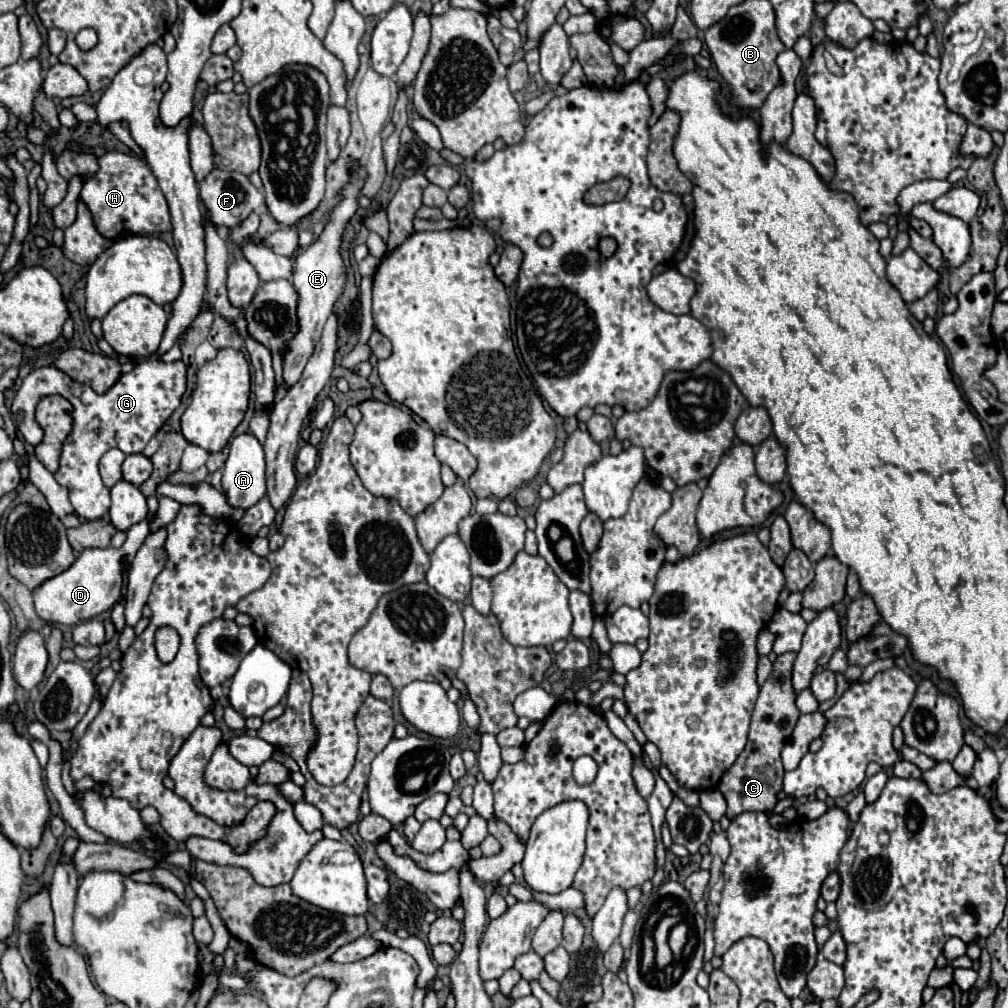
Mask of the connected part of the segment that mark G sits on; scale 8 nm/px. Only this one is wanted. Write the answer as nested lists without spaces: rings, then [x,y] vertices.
[[[150,356],[138,362],[132,372],[122,374],[120,380],[106,392],[96,394],[90,386],[78,384],[58,368],[32,368],[22,380],[22,388],[16,392],[10,406],[12,420],[18,432],[42,432],[34,420],[34,408],[42,396],[62,394],[74,406],[74,430],[66,438],[60,456],[60,468],[56,472],[56,482],[66,484],[70,490],[70,500],[74,512],[82,520],[98,520],[110,508],[110,490],[104,486],[98,474],[98,462],[110,448],[118,448],[124,454],[138,454],[146,448],[148,440],[160,430],[160,426],[172,416],[180,406],[182,394],[186,390],[186,366],[182,360],[162,362],[158,356]]]

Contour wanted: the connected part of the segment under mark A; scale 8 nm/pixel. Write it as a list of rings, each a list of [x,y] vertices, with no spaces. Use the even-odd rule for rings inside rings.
[[[240,434],[230,444],[230,456],[222,470],[222,492],[230,506],[234,508],[250,508],[266,494],[266,462],[262,444],[252,434]]]

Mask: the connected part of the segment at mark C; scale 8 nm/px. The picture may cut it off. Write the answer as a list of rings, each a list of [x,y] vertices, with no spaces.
[[[786,652],[780,654],[774,662],[772,674],[760,688],[760,696],[756,700],[754,712],[752,712],[752,726],[748,734],[748,744],[738,756],[738,760],[732,764],[732,768],[722,776],[720,780],[720,790],[728,802],[728,812],[726,816],[732,820],[738,814],[750,810],[750,812],[772,812],[776,806],[776,794],[782,790],[782,762],[780,762],[780,752],[790,738],[796,720],[800,716],[794,700],[796,694],[792,690],[792,664],[794,664],[796,654]]]

